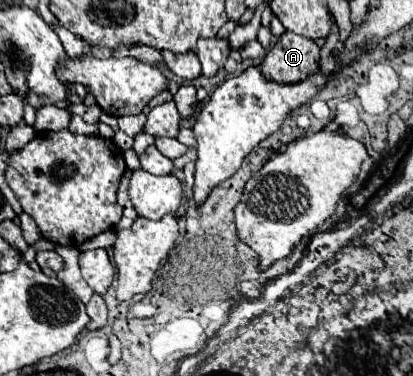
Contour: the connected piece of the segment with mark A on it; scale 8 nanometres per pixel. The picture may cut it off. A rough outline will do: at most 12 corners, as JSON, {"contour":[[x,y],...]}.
{"contour":[[284,31],[262,73],[296,83],[316,71],[320,47]]}

